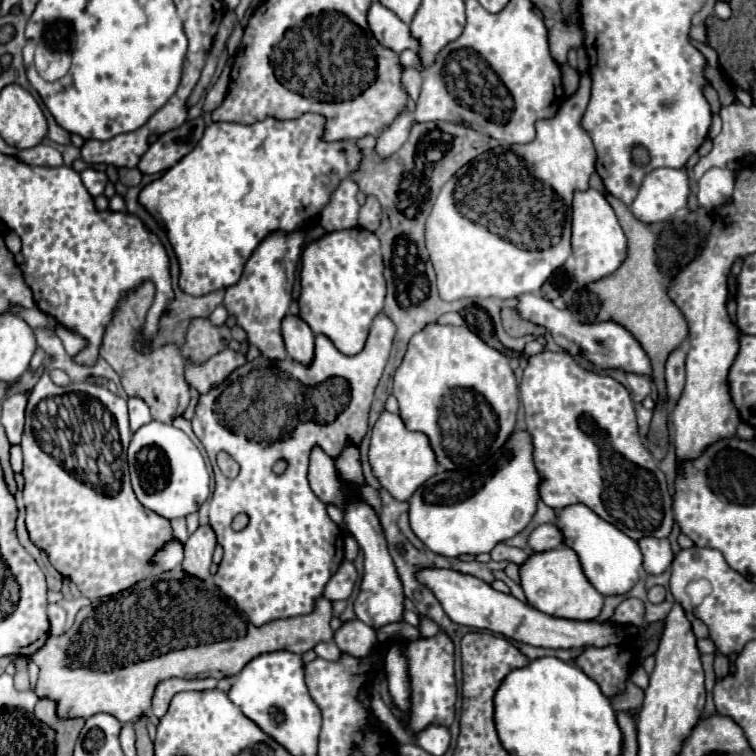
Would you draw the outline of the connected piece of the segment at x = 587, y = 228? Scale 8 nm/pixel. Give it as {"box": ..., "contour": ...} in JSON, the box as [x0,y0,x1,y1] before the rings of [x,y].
{"box":[571,188,627,288],"contour":[[[589,188],[589,192],[577,190],[573,194],[571,246],[575,258],[575,278],[579,288],[589,284],[589,280],[599,280],[601,276],[609,276],[609,272],[615,272],[621,266],[621,260],[625,260],[625,248],[627,248],[625,234],[605,196],[593,188]]]}

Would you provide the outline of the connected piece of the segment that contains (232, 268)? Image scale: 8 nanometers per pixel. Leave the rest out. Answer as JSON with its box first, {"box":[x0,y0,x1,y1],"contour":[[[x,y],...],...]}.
{"box":[139,114,361,296],"contour":[[[303,114],[295,120],[265,118],[251,126],[213,122],[193,152],[141,190],[139,204],[165,230],[177,254],[179,288],[185,294],[203,296],[237,284],[245,262],[265,236],[275,230],[307,230],[319,220],[319,212],[329,202],[333,188],[361,162],[355,142],[323,142],[323,126],[325,118],[321,114]]]}

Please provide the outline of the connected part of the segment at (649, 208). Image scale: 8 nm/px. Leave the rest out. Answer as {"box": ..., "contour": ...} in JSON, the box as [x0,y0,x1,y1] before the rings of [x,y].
{"box":[631,168,687,222],"contour":[[[657,168],[649,172],[639,188],[631,212],[641,222],[661,222],[687,206],[687,168]]]}

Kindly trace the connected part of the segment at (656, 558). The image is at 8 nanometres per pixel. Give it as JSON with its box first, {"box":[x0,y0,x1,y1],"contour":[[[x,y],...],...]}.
{"box":[639,538,673,574],"contour":[[[641,538],[639,548],[643,552],[643,568],[647,574],[661,574],[673,562],[673,552],[667,538]]]}

